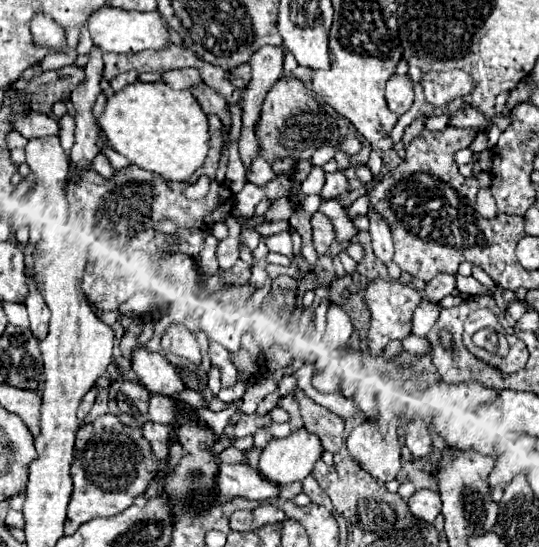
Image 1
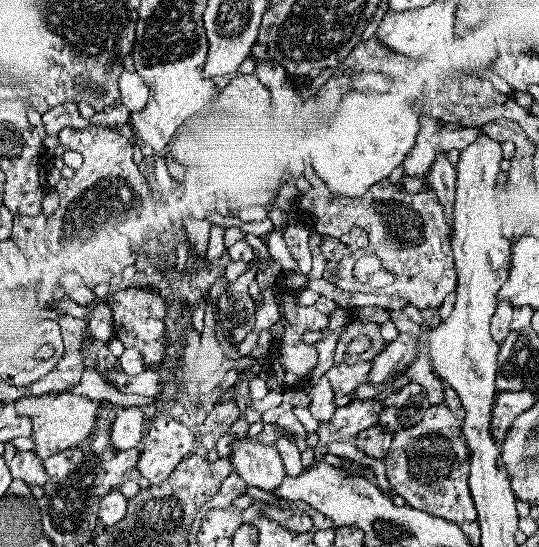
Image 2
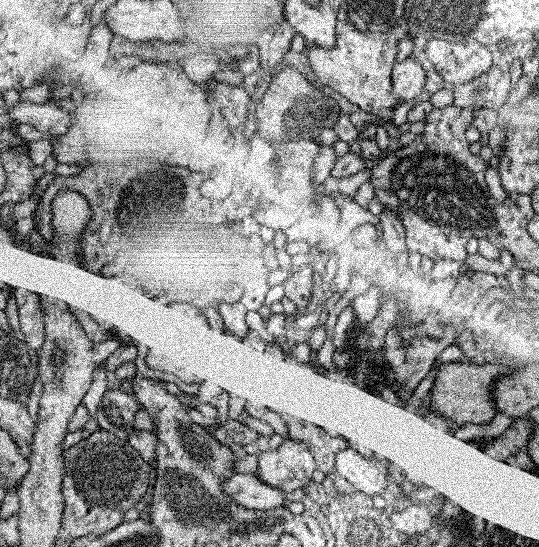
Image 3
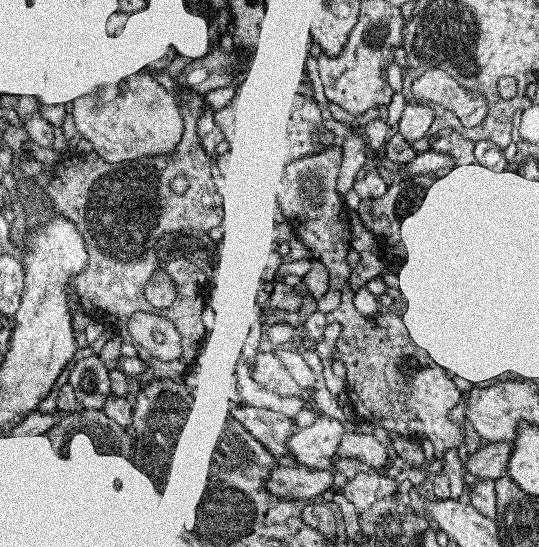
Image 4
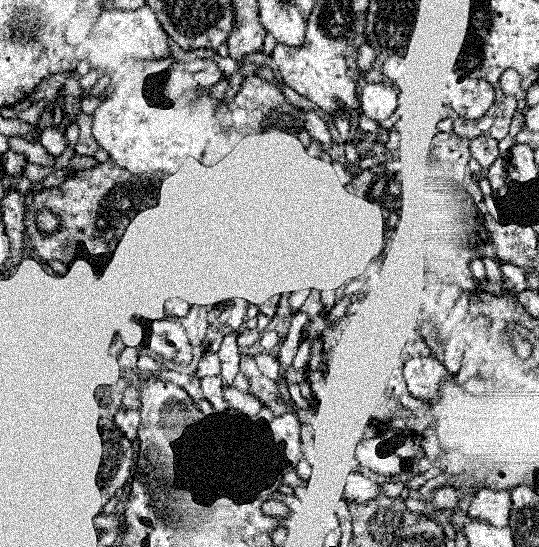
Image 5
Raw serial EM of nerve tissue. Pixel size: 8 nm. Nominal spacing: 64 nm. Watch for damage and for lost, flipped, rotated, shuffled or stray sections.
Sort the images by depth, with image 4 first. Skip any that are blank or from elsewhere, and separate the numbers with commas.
4, 5, 3, 1, 2

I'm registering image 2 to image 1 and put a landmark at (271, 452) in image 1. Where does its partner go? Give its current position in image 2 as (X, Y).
(269, 450)

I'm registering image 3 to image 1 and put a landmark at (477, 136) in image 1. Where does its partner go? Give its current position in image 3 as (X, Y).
(490, 109)

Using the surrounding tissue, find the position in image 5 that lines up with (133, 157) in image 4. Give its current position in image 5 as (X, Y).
(152, 167)

